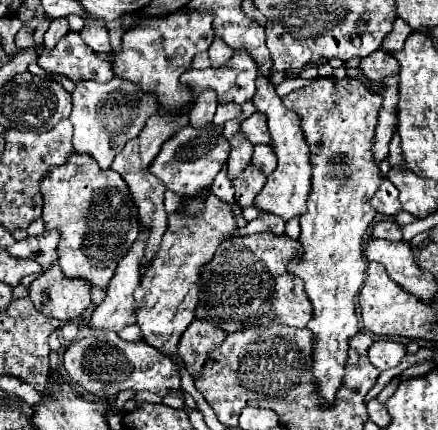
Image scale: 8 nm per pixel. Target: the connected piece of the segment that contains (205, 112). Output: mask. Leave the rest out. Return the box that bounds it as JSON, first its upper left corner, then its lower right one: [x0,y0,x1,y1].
[190,89,218,127]

